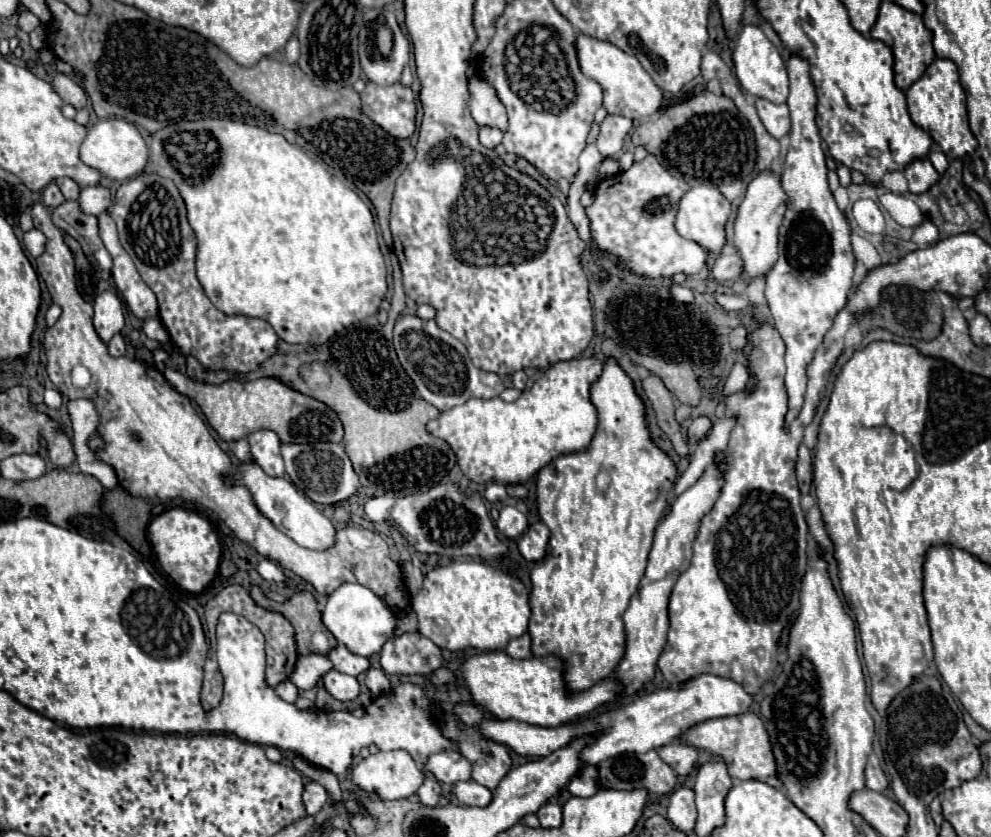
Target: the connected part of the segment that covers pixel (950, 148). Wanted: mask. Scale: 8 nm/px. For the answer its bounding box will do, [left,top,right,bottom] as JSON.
[907,59,975,159]

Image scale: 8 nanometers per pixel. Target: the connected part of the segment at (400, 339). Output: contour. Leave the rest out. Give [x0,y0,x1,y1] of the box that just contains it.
[393,315,505,411]

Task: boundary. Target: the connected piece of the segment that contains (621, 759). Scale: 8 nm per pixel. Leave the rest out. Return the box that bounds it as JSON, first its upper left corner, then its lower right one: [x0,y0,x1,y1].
[597,751,677,795]

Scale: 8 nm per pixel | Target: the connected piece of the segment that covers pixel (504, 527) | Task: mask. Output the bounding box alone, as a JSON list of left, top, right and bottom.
[497,505,529,539]

